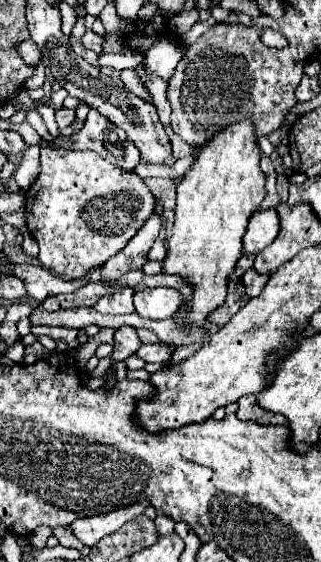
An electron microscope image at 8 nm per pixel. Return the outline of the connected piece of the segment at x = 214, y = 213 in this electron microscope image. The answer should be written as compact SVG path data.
M239 121L209 139L205 149L195 155L193 167L177 185L175 223L169 237L163 271L187 277L193 287L193 309L175 313L179 323L203 325L209 311L219 307L227 295L227 277L243 255L241 237L249 217L259 209L265 197L265 173L259 167L261 149L257 145L253 121Z

